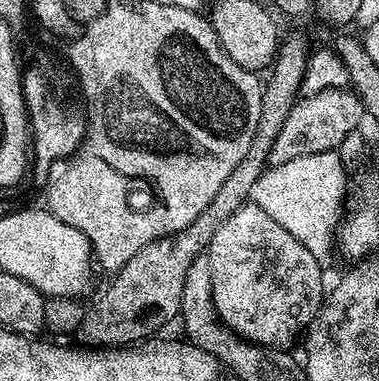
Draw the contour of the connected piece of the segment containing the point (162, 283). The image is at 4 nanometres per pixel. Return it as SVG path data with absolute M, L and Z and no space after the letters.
M289 35L286 39L284 36L280 40L279 54L268 72L269 80L266 78L263 83L259 125L255 129L255 137L247 156L223 181L223 186L215 193L211 205L207 205L187 229L143 245L143 249L139 249L139 253L135 253L135 257L131 257L131 261L124 263L120 271L110 278L113 280L110 281L109 288L93 304L90 302L86 306L83 325L79 325L75 333L78 344L94 349L136 345L156 336L160 327L167 326L172 319L174 322L180 316L183 277L187 277L187 269L191 267L195 257L204 254L211 240L216 238L219 225L250 200L253 185L266 168L271 145L278 136L287 113L299 100L301 82L310 54L311 47L305 44L301 35Z

